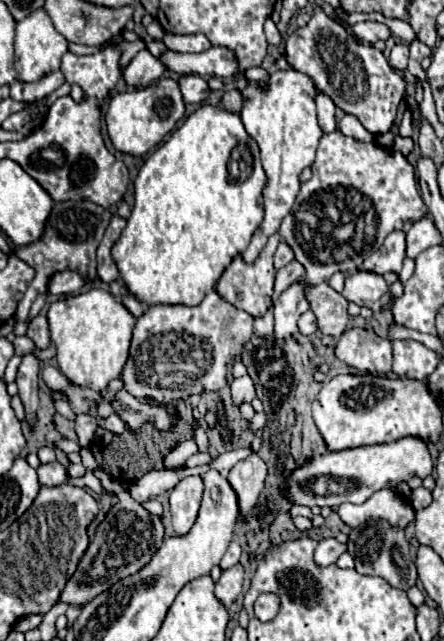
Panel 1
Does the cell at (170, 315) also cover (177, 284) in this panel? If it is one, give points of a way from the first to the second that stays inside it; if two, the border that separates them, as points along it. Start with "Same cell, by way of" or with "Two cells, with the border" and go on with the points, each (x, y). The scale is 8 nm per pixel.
Two cells, with the border (148, 307), (161, 304), (185, 304), (185, 306), (196, 306), (204, 300), (204, 297), (207, 294), (209, 294), (209, 292), (214, 291)

